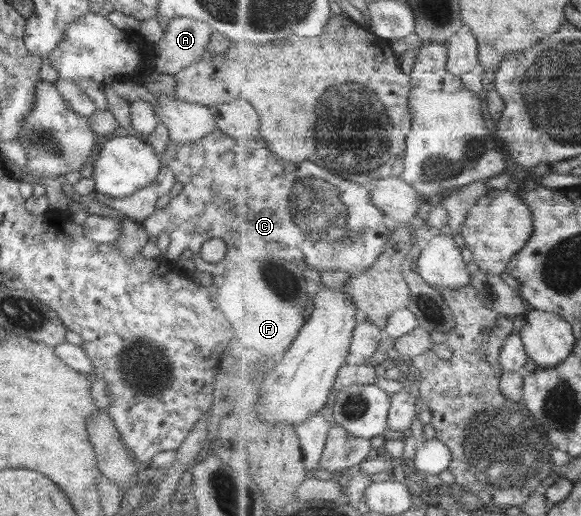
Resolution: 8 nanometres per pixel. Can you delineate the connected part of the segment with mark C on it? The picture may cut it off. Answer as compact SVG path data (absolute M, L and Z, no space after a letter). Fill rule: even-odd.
M218 129L211 131L209 134L210 135L206 135L206 137L202 137L202 139L198 139L198 141L194 143L180 144L170 140L165 146L166 149L164 149L162 157L159 158L161 167L169 169L173 173L175 181L183 185L181 192L175 197L176 207L174 207L174 201L171 201L172 207L166 205L160 209L154 210L146 219L140 222L149 236L153 235L157 237L157 235L162 232L169 235L170 242L162 259L179 264L182 260L182 251L184 251L184 249L190 249L196 274L206 281L218 281L228 270L233 268L234 264L239 264L240 262L248 263L251 259L258 261L274 257L295 263L300 269L314 268L319 273L325 271L341 271L352 276L372 267L374 262L378 259L378 255L382 255L382 251L384 251L384 247L386 247L386 241L388 241L388 235L390 235L392 228L395 226L388 221L383 211L371 202L369 189L364 184L344 179L343 176L330 171L328 168L316 165L316 163L310 163L310 161L292 163L282 159L270 150L267 150L263 139L260 141L234 141ZM210 238L220 238L227 247L225 256L219 263L211 264L205 262L199 255L201 245Z

